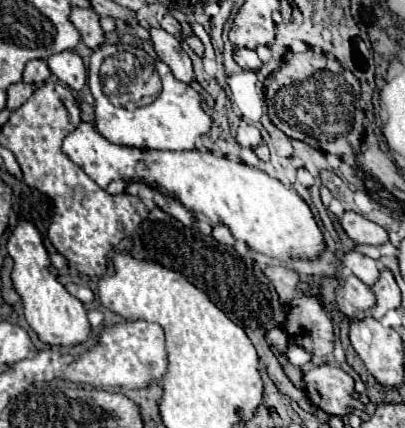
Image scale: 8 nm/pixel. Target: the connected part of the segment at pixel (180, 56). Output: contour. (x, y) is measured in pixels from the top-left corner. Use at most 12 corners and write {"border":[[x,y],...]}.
{"border":[[159,27],[151,29],[157,57],[175,79],[191,83],[193,65],[181,43]]}

